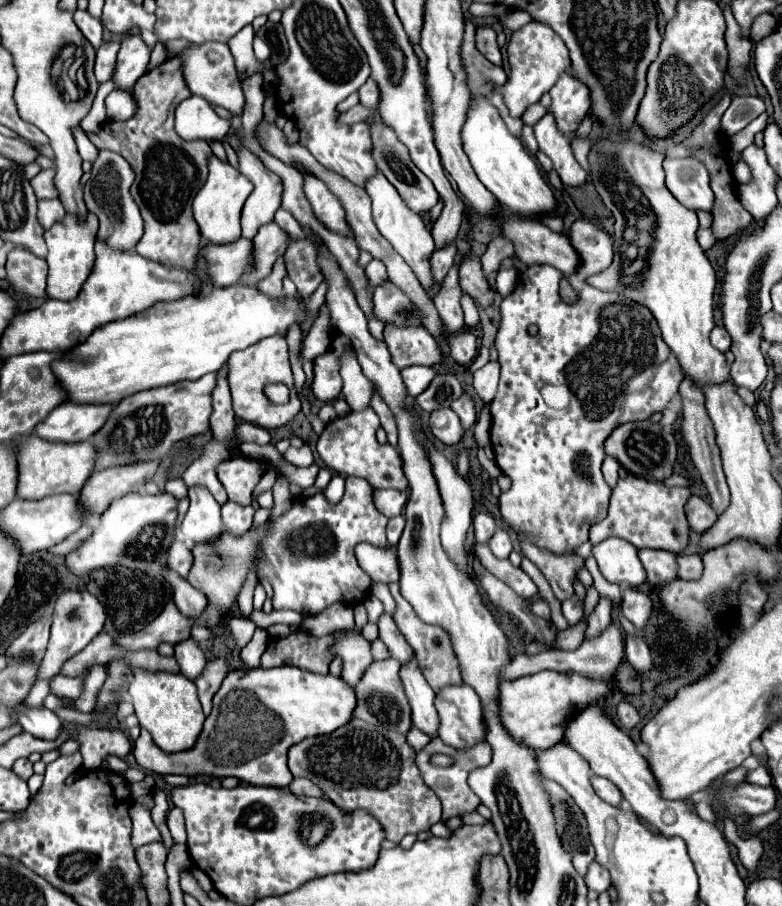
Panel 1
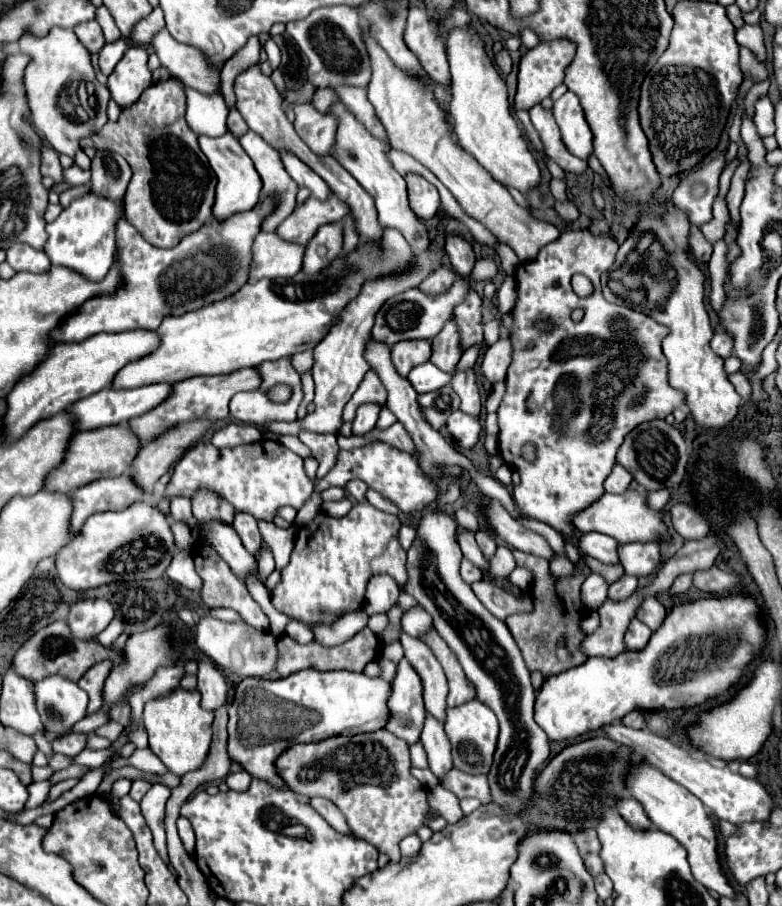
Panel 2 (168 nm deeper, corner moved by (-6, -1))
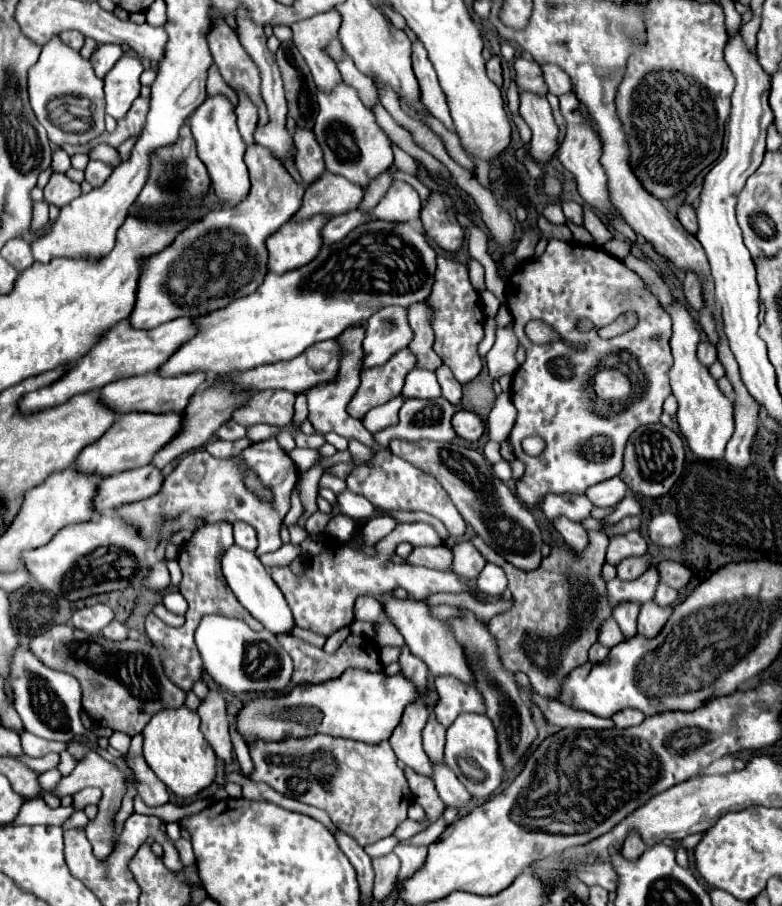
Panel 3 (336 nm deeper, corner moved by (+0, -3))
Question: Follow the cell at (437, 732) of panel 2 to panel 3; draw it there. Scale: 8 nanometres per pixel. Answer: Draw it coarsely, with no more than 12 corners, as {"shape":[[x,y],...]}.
{"shape":[[434,764],[434,784],[442,802],[458,810],[472,796],[446,764]]}

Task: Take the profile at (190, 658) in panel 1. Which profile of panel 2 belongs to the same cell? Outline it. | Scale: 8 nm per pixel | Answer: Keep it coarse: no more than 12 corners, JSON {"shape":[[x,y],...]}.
{"shape":[[198,660],[202,706],[226,702],[226,680],[208,660]]}

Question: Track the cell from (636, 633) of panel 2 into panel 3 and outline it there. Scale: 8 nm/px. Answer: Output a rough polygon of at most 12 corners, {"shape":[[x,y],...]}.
{"shape":[[618,604],[614,620],[626,638],[636,636],[640,604]]}

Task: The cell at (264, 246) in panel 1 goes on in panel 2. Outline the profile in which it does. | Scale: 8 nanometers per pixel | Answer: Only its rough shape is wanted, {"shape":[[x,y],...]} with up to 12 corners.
{"shape":[[334,194],[308,198],[276,228],[304,246],[322,224],[338,222],[348,206]]}

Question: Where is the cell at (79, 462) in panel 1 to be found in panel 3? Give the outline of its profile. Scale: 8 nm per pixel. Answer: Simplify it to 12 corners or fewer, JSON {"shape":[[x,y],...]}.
{"shape":[[182,412],[120,414],[86,446],[80,472],[112,476],[152,464]]}

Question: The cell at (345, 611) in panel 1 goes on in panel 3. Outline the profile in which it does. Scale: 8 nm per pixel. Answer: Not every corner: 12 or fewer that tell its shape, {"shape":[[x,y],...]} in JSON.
{"shape":[[340,628],[328,636],[324,652],[332,654],[350,634],[348,628]]}

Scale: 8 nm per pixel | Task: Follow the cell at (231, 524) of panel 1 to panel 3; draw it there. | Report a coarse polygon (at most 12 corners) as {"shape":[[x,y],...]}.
{"shape":[[246,522],[234,524],[234,542],[256,550],[256,530]]}

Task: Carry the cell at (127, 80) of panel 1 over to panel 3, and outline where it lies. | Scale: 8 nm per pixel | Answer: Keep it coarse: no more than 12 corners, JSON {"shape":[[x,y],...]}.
{"shape":[[122,56],[104,78],[106,114],[120,120],[140,96],[144,66]]}

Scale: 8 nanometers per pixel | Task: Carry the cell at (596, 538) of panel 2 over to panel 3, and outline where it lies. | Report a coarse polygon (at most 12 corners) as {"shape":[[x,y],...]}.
{"shape":[[560,516],[554,530],[574,550],[586,548],[588,536],[582,524]]}

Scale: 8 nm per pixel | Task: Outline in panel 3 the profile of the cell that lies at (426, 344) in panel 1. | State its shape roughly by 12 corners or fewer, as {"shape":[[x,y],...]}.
{"shape":[[408,348],[384,366],[360,373],[346,412],[362,420],[368,410],[400,396],[416,366]]}

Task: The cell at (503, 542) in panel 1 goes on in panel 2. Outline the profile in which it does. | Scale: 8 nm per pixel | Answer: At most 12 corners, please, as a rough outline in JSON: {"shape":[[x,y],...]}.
{"shape":[[500,544],[490,558],[494,580],[504,580],[514,570],[512,550]]}

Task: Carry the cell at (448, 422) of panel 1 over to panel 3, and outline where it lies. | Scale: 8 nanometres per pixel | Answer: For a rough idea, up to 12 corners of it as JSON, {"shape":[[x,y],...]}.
{"shape":[[470,410],[452,418],[456,434],[468,442],[480,440],[484,420]]}

